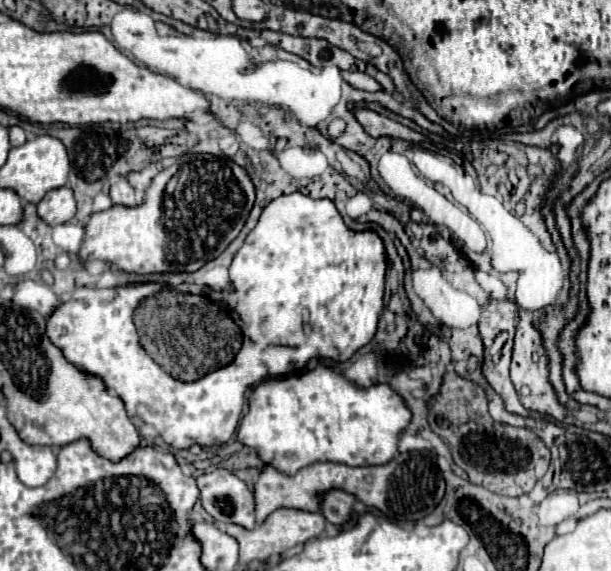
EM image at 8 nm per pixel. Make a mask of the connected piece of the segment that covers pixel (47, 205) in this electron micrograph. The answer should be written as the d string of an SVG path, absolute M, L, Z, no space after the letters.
M59 187L49 191L37 205L39 217L49 225L59 225L71 221L75 217L75 197L71 187Z

